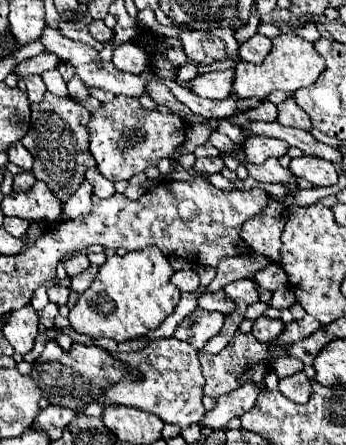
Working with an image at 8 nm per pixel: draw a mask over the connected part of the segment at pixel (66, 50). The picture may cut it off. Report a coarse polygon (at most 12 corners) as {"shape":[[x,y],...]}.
{"shape":[[43,29],[39,41],[69,61],[87,89],[143,95],[145,81],[101,61],[91,45]]}

